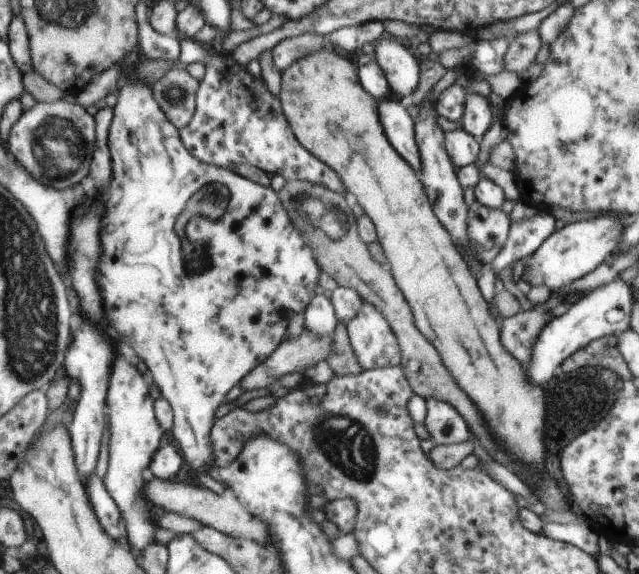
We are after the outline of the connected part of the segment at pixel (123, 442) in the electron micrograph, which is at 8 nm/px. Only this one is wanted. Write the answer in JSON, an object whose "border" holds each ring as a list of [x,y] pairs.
{"border":[[[117,350],[116,356],[117,360],[115,361],[113,376],[109,384],[109,394],[107,395],[108,424],[111,434],[108,448],[108,469],[101,485],[108,489],[110,496],[112,496],[122,511],[131,550],[136,554],[140,554],[147,546],[156,543],[155,534],[157,532],[156,524],[152,522],[146,504],[138,504],[136,500],[140,500],[140,496],[143,496],[142,499],[145,502],[148,501],[145,498],[145,488],[148,486],[148,481],[144,480],[144,470],[149,468],[150,463],[153,461],[153,456],[161,448],[160,444],[162,444],[162,436],[164,436],[165,430],[161,423],[158,422],[157,414],[155,413],[155,400],[150,396],[150,388],[144,382],[143,374],[140,374],[136,367],[130,364],[128,358],[120,350]]]}

